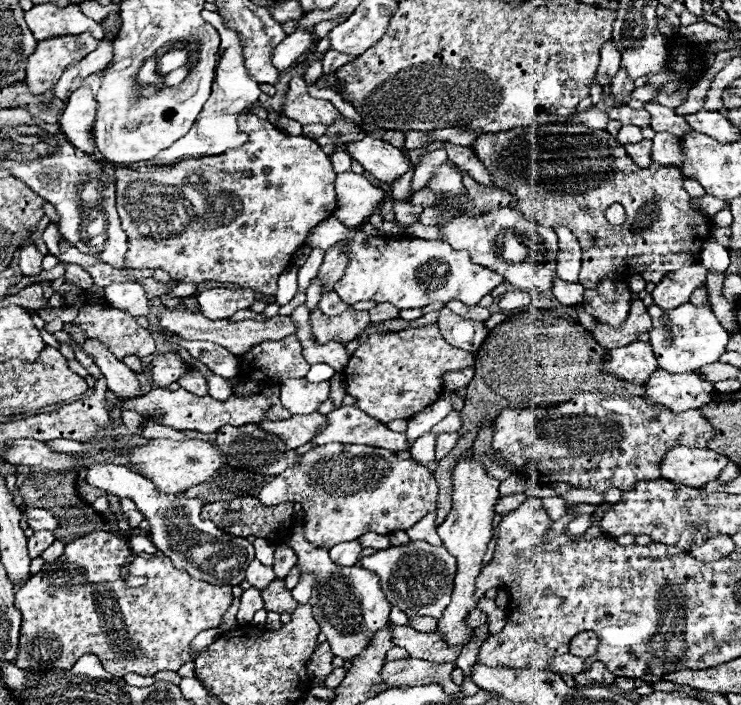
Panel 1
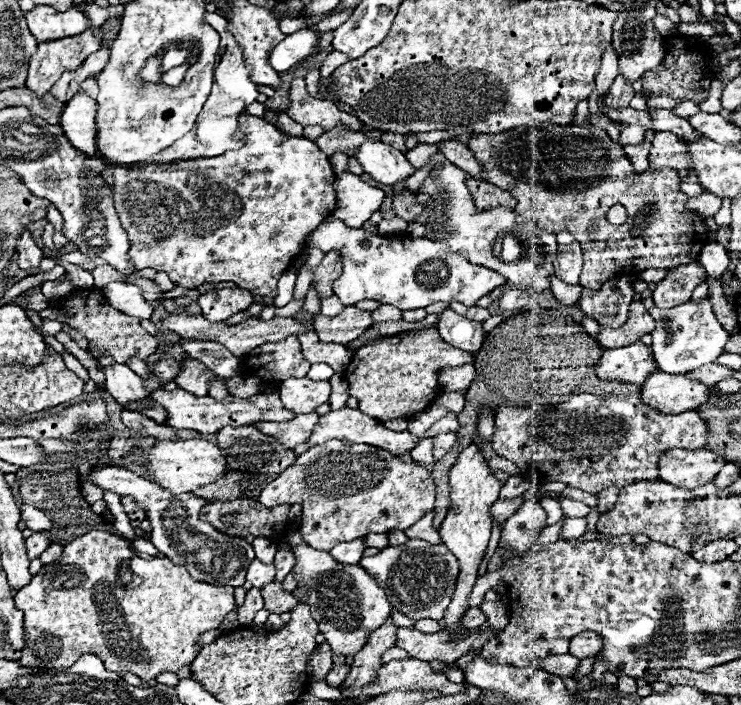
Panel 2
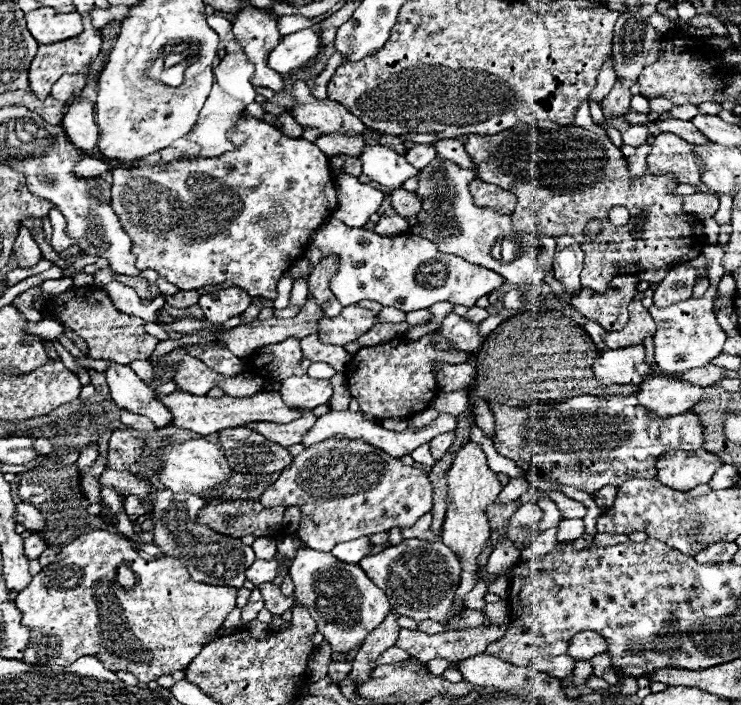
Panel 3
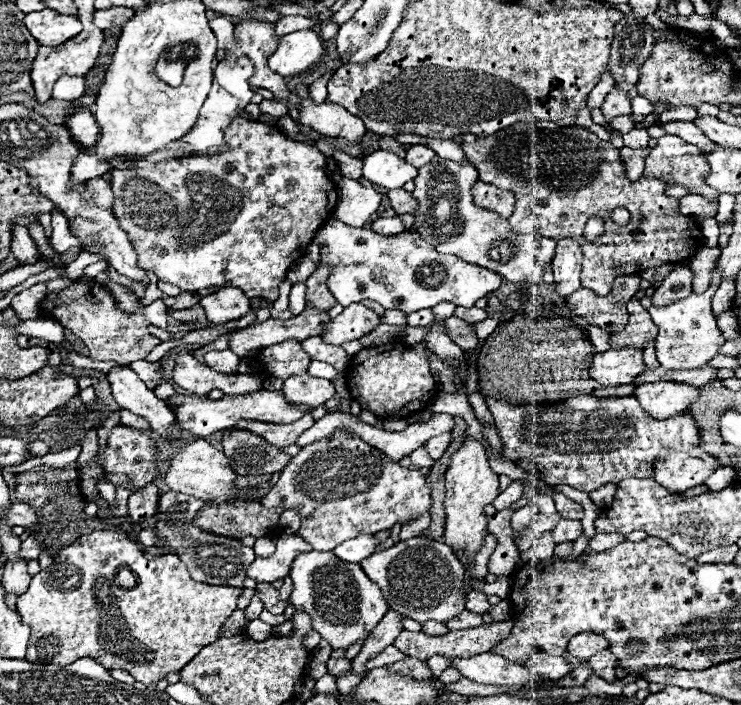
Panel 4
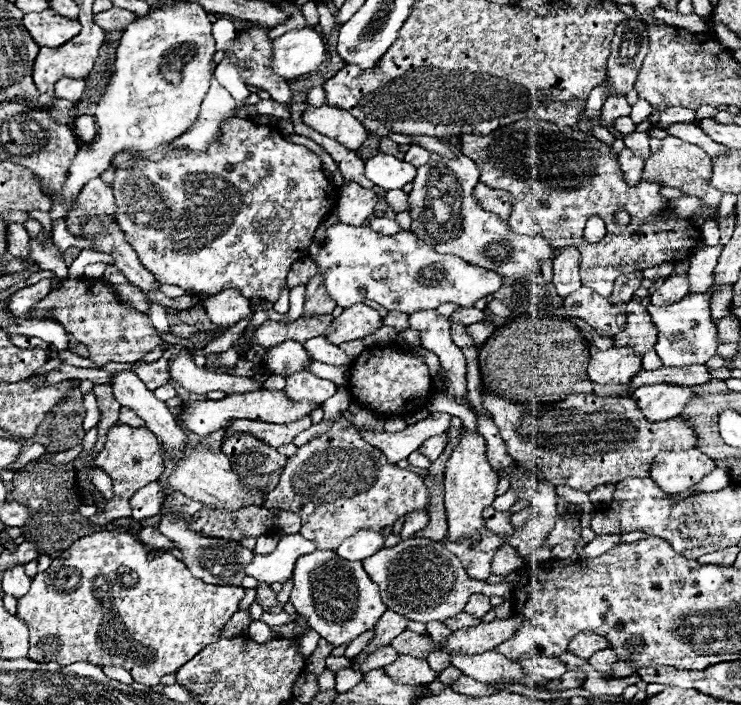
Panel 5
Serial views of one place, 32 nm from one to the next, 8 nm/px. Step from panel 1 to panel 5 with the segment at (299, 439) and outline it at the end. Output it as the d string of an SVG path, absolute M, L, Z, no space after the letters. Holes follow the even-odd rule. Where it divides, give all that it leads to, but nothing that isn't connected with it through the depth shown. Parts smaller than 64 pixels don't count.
M310 416L296 420L294 424L258 424L254 420L234 420L234 424L226 426L224 440L234 434L250 434L264 444L278 448L284 444L290 444L302 430L310 428Z

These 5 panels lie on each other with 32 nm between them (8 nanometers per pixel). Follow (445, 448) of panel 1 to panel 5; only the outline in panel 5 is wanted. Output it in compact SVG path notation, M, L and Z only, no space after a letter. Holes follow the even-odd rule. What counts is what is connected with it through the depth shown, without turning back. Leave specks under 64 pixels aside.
M446 434L432 436L432 438L426 440L418 450L420 450L424 456L428 456L428 460L433 462L442 454L442 450L444 450L444 446L446 446L446 440L448 440Z

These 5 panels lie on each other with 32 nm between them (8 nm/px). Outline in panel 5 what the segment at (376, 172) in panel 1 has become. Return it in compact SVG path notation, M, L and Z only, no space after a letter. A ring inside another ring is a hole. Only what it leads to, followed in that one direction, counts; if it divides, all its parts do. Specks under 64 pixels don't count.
M376 154L366 162L366 178L384 190L400 190L416 178L416 168L388 154Z

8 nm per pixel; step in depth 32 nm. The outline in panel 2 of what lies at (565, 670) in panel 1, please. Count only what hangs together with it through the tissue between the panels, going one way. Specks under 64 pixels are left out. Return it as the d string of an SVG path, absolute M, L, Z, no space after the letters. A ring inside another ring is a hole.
M562 654L562 656L550 656L550 658L546 658L546 660L540 660L540 662L536 664L536 668L546 670L546 672L550 672L550 674L554 674L554 676L562 676L562 678L564 678L564 676L576 674L578 664L580 664L578 658L574 658L574 656L570 656L570 654Z

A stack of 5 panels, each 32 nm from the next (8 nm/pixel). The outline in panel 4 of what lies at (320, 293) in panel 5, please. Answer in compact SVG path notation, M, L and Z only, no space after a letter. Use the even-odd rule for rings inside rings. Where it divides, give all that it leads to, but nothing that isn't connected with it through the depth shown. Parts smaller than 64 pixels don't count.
M320 266L308 280L306 280L306 306L312 306L314 310L328 312L336 302L334 296L326 288L326 278L330 274L330 268Z

